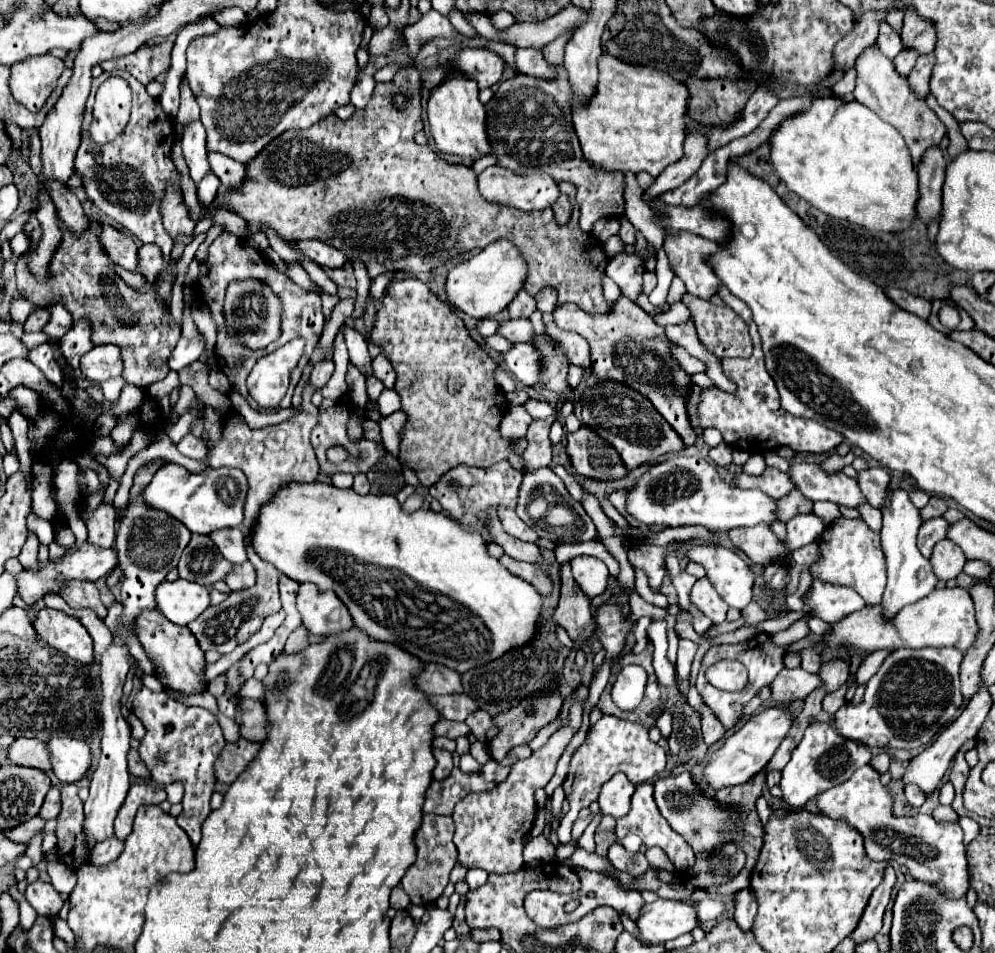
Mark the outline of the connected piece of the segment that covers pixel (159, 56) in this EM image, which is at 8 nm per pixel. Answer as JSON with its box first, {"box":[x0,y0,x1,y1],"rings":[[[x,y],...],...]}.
{"box":[101,40,171,84],"rings":[[[163,40],[157,44],[147,44],[143,50],[137,50],[135,54],[127,54],[121,58],[113,58],[107,62],[101,62],[103,70],[127,70],[131,72],[141,84],[149,84],[155,80],[161,72],[169,68],[171,60],[171,40]]]}

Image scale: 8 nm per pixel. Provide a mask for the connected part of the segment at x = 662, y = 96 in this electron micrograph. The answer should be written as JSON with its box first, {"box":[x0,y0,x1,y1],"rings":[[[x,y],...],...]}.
{"box":[573,56,689,176],"rings":[[[611,56],[599,58],[597,94],[587,108],[577,108],[573,100],[573,124],[583,154],[589,162],[605,170],[649,172],[657,176],[669,164],[683,158],[683,140],[687,130],[689,90],[651,66],[631,66]]]}

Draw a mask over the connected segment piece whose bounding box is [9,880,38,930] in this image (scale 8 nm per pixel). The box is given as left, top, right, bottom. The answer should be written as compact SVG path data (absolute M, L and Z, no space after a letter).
M15 880L15 882L10 887L9 894L19 904L20 910L19 927L22 930L29 930L33 926L38 914L29 905L24 895L18 891L17 885L18 882Z

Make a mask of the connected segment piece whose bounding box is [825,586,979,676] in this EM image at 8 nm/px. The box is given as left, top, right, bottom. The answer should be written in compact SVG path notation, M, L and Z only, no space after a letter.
M943 588L933 590L929 596L921 598L919 602L905 606L897 616L895 622L883 622L879 618L879 606L865 606L863 610L849 614L841 622L833 624L833 630L825 636L827 644L837 650L845 650L847 644L853 646L851 658L850 676L856 671L861 662L863 652L873 652L879 648L923 648L923 646L957 646L959 650L969 650L971 642L975 642L977 634L977 622L975 622L975 610L973 600L967 590L963 588Z

